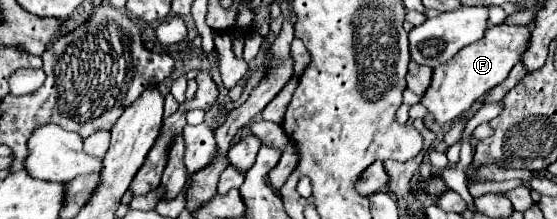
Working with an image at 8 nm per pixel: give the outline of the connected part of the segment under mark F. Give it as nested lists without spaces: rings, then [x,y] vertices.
[[[503,23],[487,29],[479,41],[463,47],[459,55],[453,55],[447,63],[439,65],[433,71],[433,81],[427,93],[423,95],[421,103],[429,109],[429,113],[435,117],[437,123],[453,121],[461,113],[469,111],[471,105],[479,97],[483,97],[489,89],[493,89],[503,79],[507,79],[511,67],[515,67],[515,63],[519,63],[523,53],[527,51],[529,37],[531,37],[531,29],[527,25]]]

